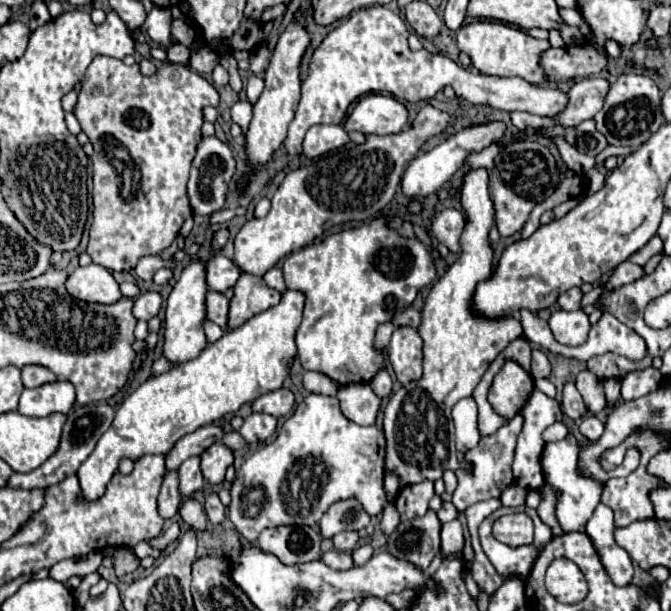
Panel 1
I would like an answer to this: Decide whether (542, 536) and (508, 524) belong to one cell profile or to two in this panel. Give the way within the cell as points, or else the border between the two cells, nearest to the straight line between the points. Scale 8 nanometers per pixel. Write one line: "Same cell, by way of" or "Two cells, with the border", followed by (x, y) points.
Two cells, with the border (513, 547), (528, 545), (534, 541), (532, 519), (526, 513), (508, 514), (497, 519), (492, 526)

